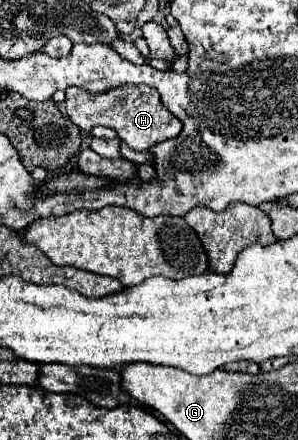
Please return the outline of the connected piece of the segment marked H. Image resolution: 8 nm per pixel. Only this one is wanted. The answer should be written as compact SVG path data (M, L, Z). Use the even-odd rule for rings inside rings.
M124 84L100 94L70 86L66 90L66 114L78 128L86 132L90 132L98 124L116 130L120 140L124 140L132 150L148 150L154 144L176 138L182 130L182 122L170 110L164 108L158 98L158 92L146 84Z

